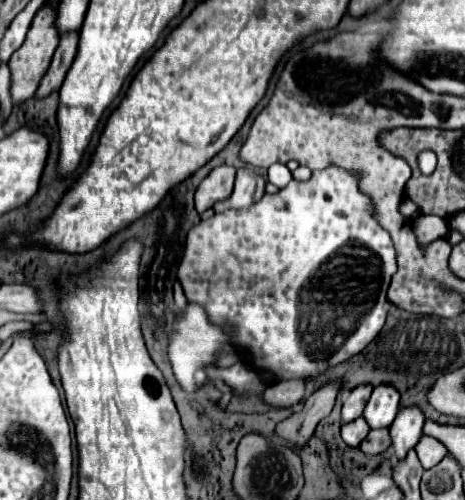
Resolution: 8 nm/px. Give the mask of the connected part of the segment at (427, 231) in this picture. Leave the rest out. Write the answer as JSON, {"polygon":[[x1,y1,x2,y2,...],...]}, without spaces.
{"polygon":[[419,215,415,219,413,231,421,245,429,245,431,241,445,237,449,233,449,225,445,219,439,219,435,215]]}

